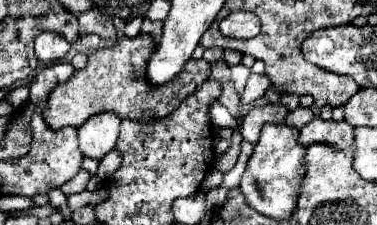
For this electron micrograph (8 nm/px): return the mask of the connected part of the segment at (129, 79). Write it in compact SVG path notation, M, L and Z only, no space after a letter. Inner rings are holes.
M113 17L113 24L117 32L117 43L111 49L97 49L89 55L87 67L79 69L71 75L69 81L57 85L49 93L49 117L47 123L51 129L61 129L65 125L79 127L91 115L113 111L121 119L137 119L149 121L153 117L165 117L169 111L175 111L179 103L191 95L201 83L209 77L211 65L203 59L187 61L183 71L177 73L169 83L151 85L147 79L147 63L155 51L155 39L147 33L137 37L127 37L124 33L125 20Z

